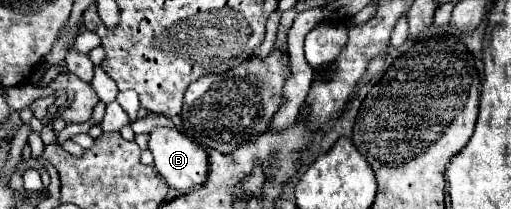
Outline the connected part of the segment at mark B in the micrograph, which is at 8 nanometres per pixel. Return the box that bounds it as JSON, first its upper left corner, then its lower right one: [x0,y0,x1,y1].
[149,128,209,190]

